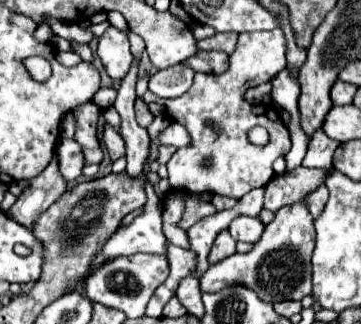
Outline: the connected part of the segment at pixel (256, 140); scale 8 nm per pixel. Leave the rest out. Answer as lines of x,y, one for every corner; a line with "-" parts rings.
256,126
248,134
249,141
255,145
266,145
269,142
269,135
265,128

